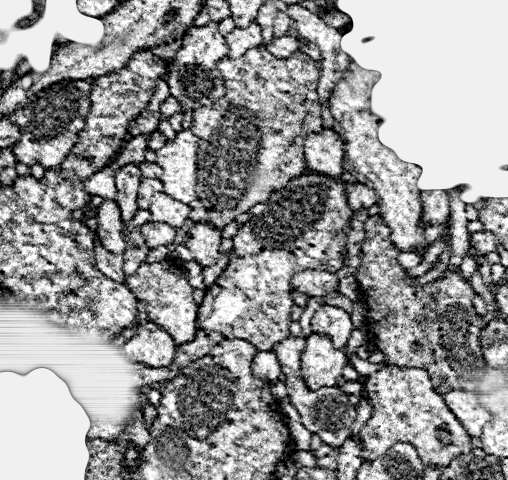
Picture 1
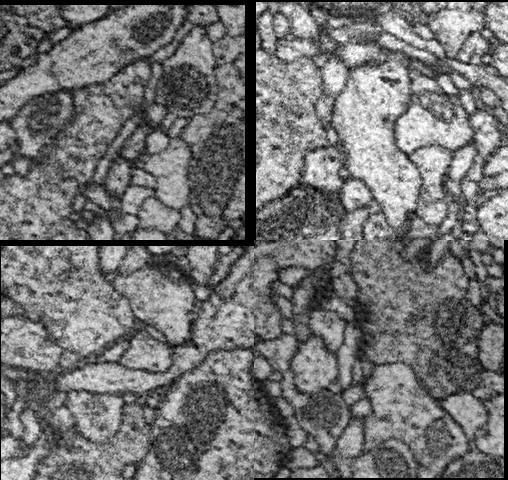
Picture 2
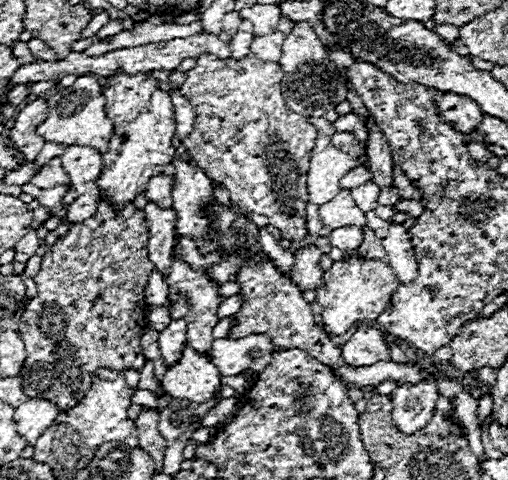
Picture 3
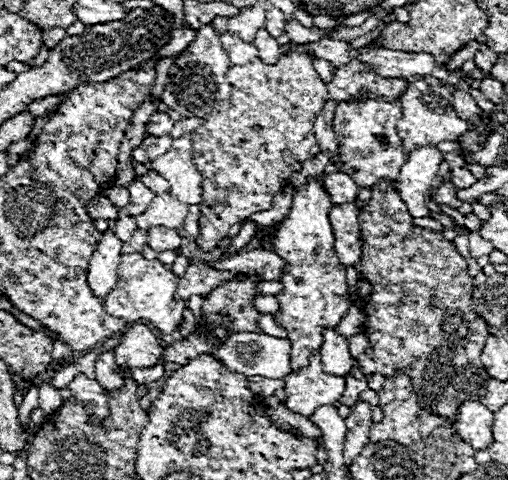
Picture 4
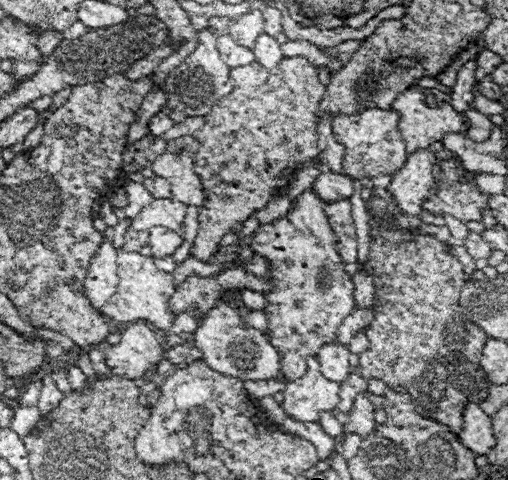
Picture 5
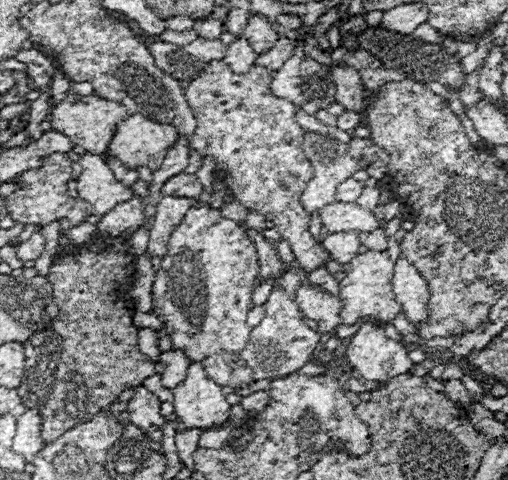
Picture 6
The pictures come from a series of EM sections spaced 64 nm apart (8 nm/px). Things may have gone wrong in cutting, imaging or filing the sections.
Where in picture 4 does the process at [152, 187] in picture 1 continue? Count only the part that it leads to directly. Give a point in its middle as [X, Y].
[140, 197]

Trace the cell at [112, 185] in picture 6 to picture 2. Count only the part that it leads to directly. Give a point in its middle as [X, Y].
[433, 162]

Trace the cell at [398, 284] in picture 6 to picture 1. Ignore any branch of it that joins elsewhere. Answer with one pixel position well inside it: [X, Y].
[111, 232]

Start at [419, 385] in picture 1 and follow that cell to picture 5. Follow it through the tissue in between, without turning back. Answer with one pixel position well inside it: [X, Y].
[443, 464]

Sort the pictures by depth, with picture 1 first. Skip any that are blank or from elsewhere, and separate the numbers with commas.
1, 2, 3, 4, 5, 6

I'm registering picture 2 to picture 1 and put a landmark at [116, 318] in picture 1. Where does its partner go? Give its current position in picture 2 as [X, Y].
[116, 324]

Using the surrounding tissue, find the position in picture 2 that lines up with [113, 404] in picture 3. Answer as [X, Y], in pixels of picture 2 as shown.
[389, 402]

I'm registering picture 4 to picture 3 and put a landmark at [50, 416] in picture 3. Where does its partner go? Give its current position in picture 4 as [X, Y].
[457, 416]

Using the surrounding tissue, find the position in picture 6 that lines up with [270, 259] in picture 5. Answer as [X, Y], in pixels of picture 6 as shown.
[237, 259]

